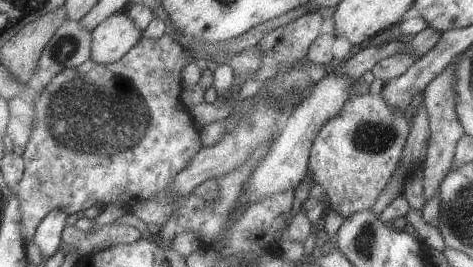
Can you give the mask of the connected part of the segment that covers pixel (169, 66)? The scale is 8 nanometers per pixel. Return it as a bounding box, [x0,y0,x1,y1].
[16,31,201,242]

